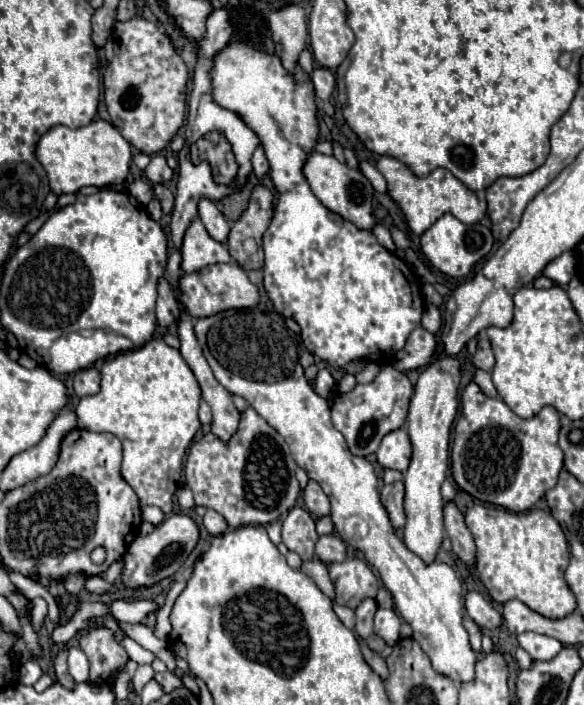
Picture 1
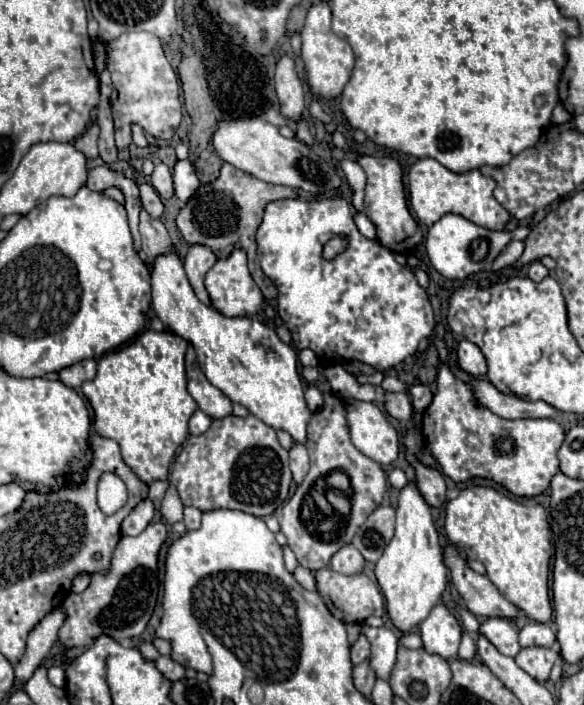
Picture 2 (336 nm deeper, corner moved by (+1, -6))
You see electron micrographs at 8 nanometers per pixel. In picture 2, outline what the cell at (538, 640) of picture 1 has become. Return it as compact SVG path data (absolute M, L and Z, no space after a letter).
M529 622L519 630L519 644L525 646L553 646L555 632L547 624Z

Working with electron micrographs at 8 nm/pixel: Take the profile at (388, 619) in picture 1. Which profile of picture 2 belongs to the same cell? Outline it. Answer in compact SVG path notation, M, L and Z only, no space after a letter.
M361 624L359 634L363 634L369 644L371 644L371 658L369 664L373 668L373 672L377 674L377 678L381 680L389 680L391 670L395 666L395 654L397 654L397 646L399 646L399 638L393 630L381 626L381 628L371 628L367 624Z

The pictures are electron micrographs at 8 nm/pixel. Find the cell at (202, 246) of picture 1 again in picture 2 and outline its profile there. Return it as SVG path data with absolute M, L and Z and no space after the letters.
M199 244L191 246L189 252L187 252L187 256L185 256L185 272L187 272L189 284L191 284L193 292L195 292L195 296L203 304L207 304L207 306L211 306L211 300L209 300L209 294L207 294L207 290L203 286L203 278L205 278L205 274L209 272L209 268L215 262L217 262L215 254L209 248L199 246Z

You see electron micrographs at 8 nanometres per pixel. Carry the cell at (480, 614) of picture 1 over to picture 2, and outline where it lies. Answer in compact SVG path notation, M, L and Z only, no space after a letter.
M487 618L481 624L479 632L485 634L487 640L505 656L513 658L521 650L519 642L517 642L517 630L507 618Z

